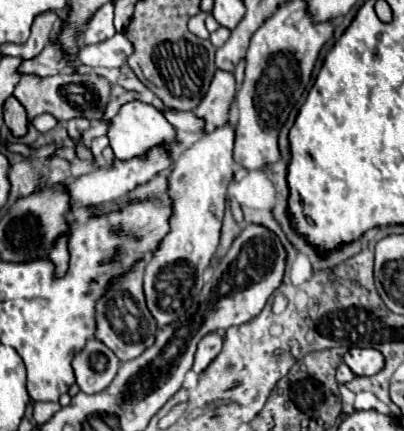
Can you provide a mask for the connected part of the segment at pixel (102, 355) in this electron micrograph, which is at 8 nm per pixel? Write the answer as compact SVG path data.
M88 339L84 349L72 359L76 385L84 393L104 391L116 377L118 367L120 361L116 355L98 339Z

